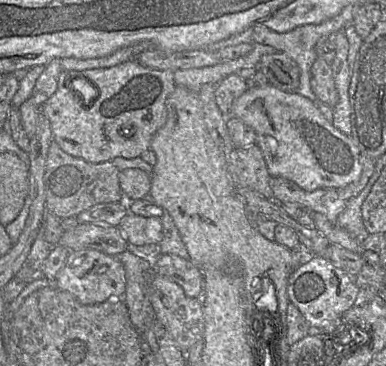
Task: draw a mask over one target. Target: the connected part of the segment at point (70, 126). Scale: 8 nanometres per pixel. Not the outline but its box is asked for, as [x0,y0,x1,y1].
[42,60,176,164]

